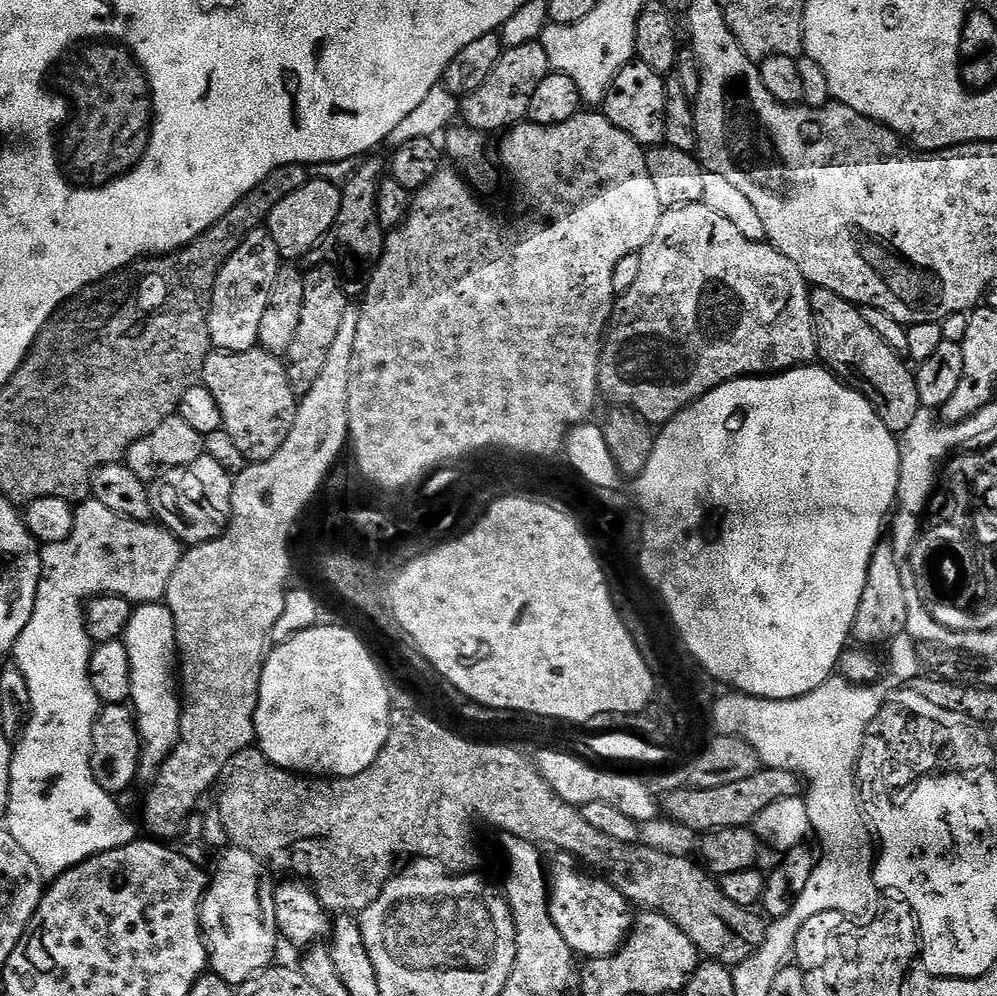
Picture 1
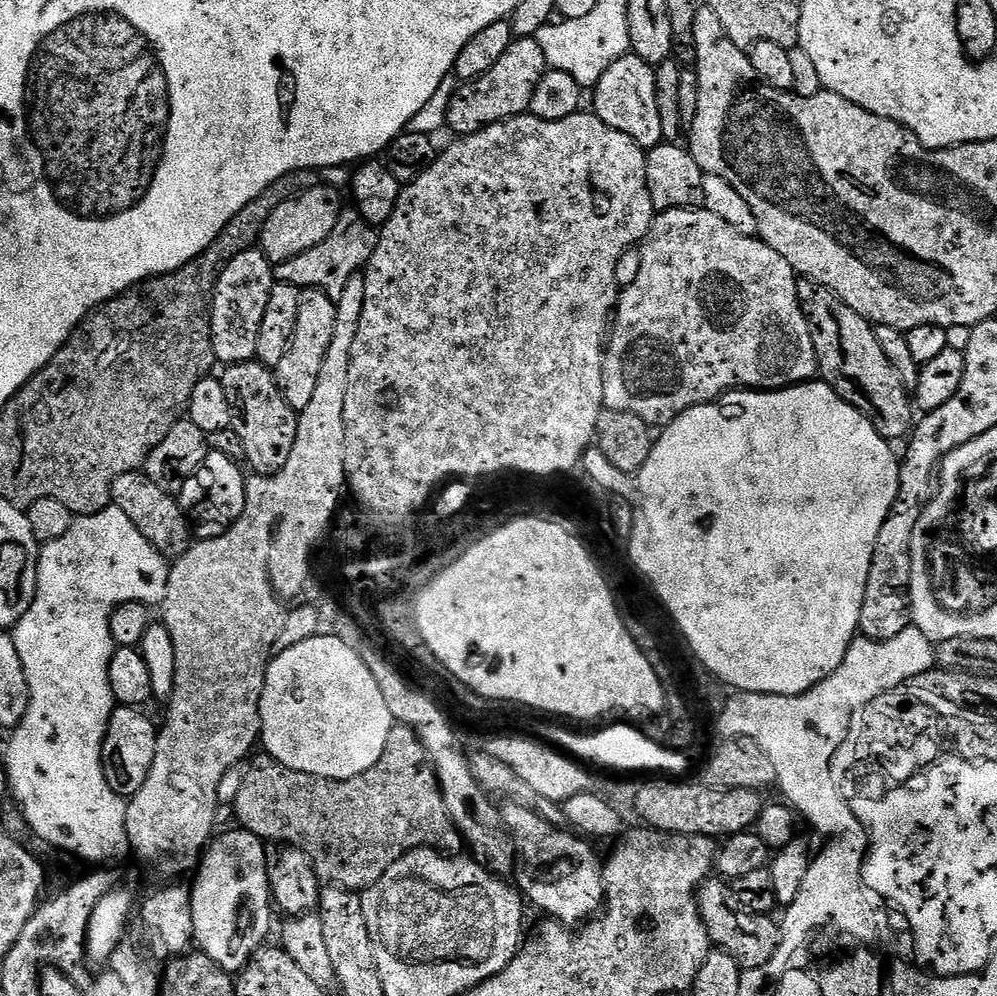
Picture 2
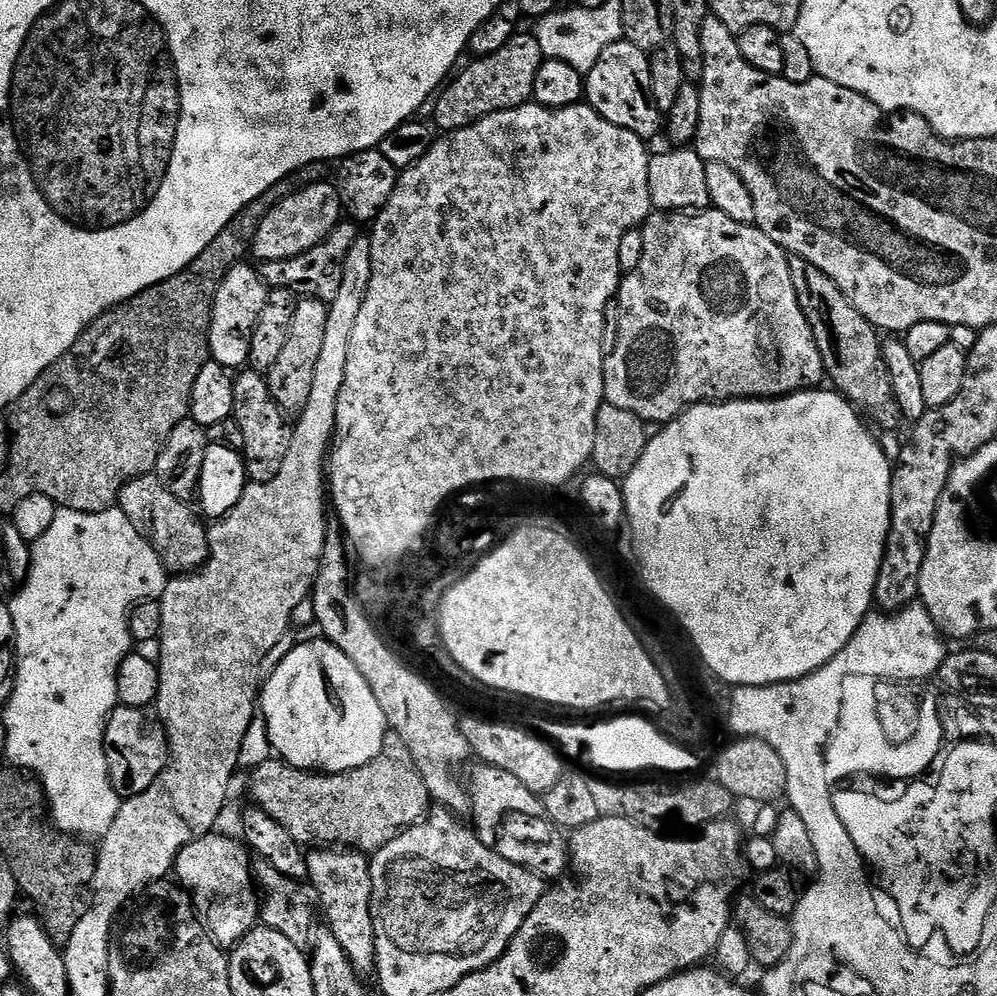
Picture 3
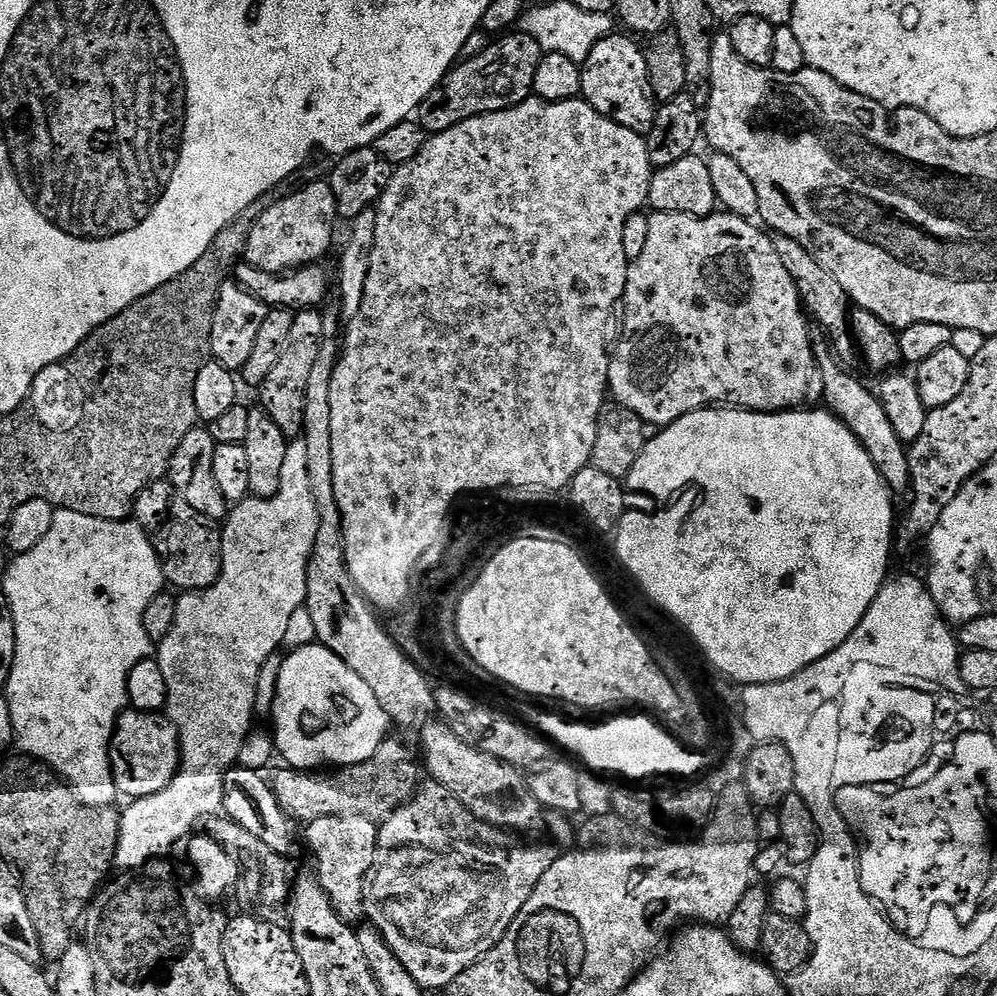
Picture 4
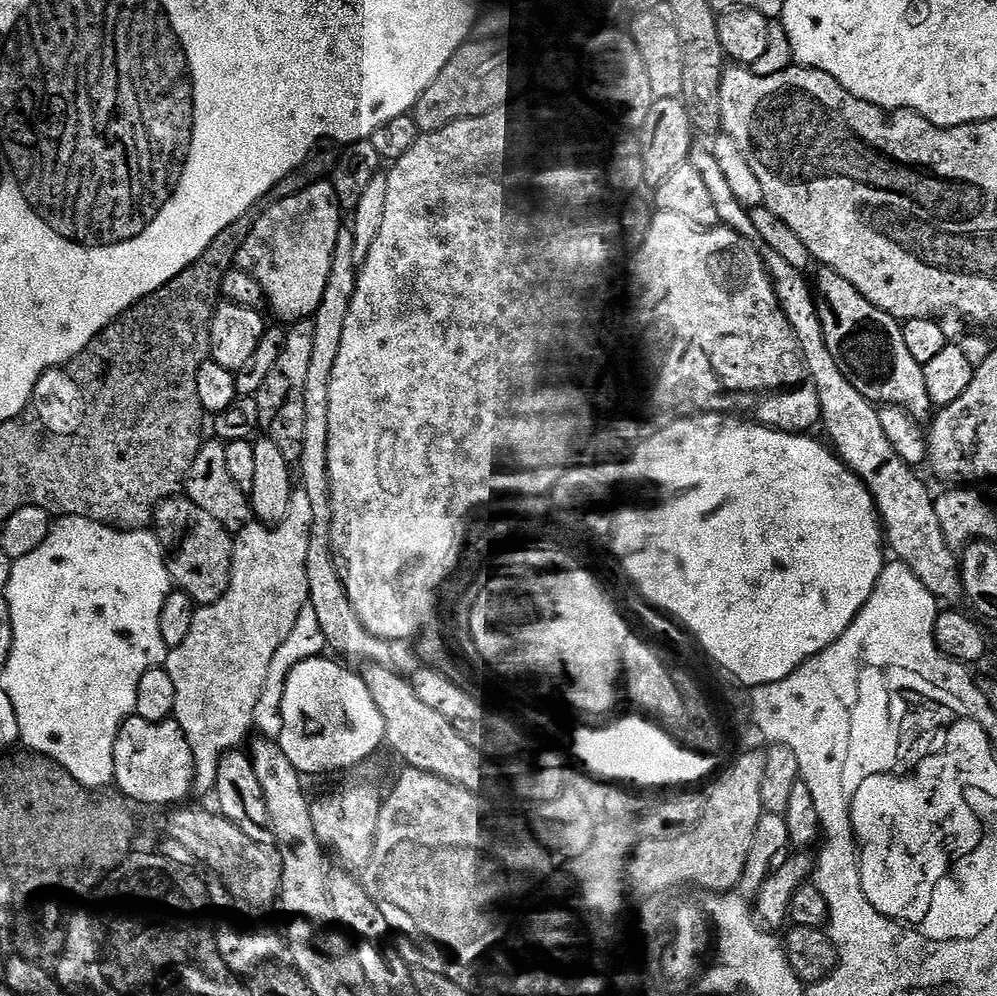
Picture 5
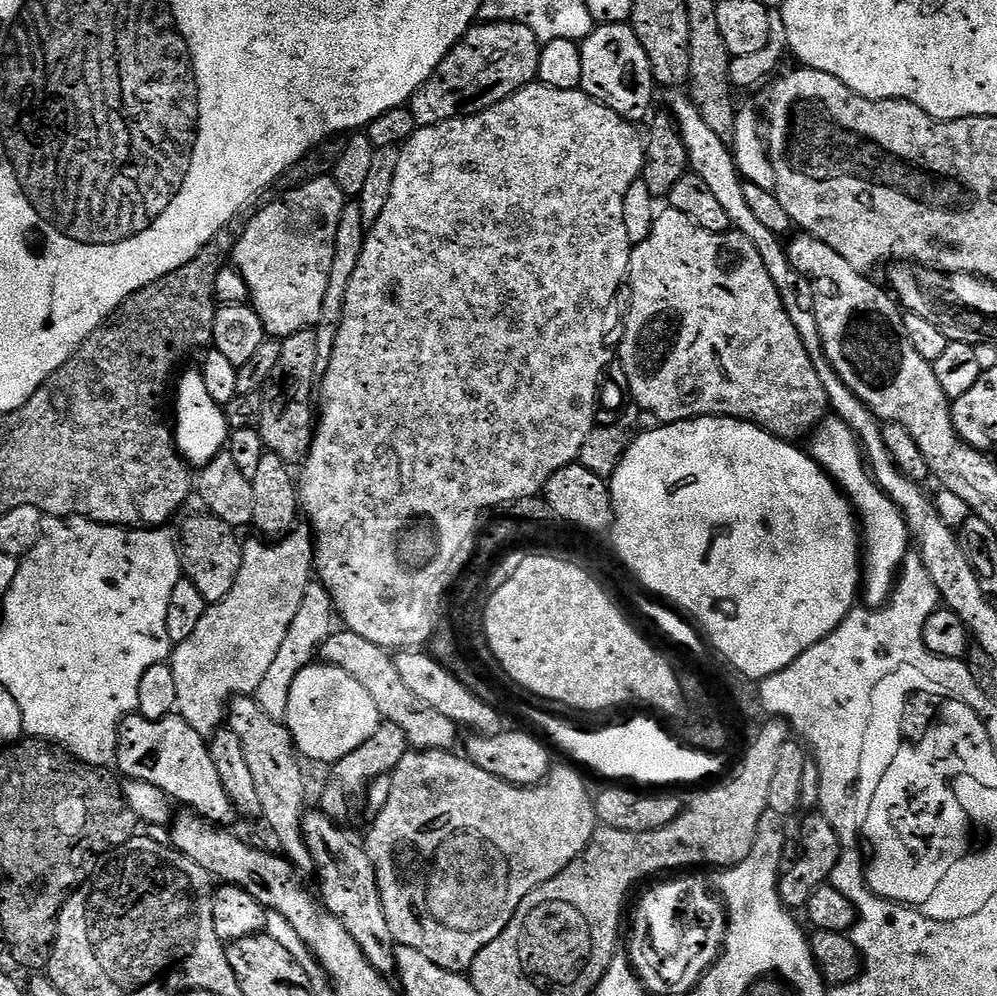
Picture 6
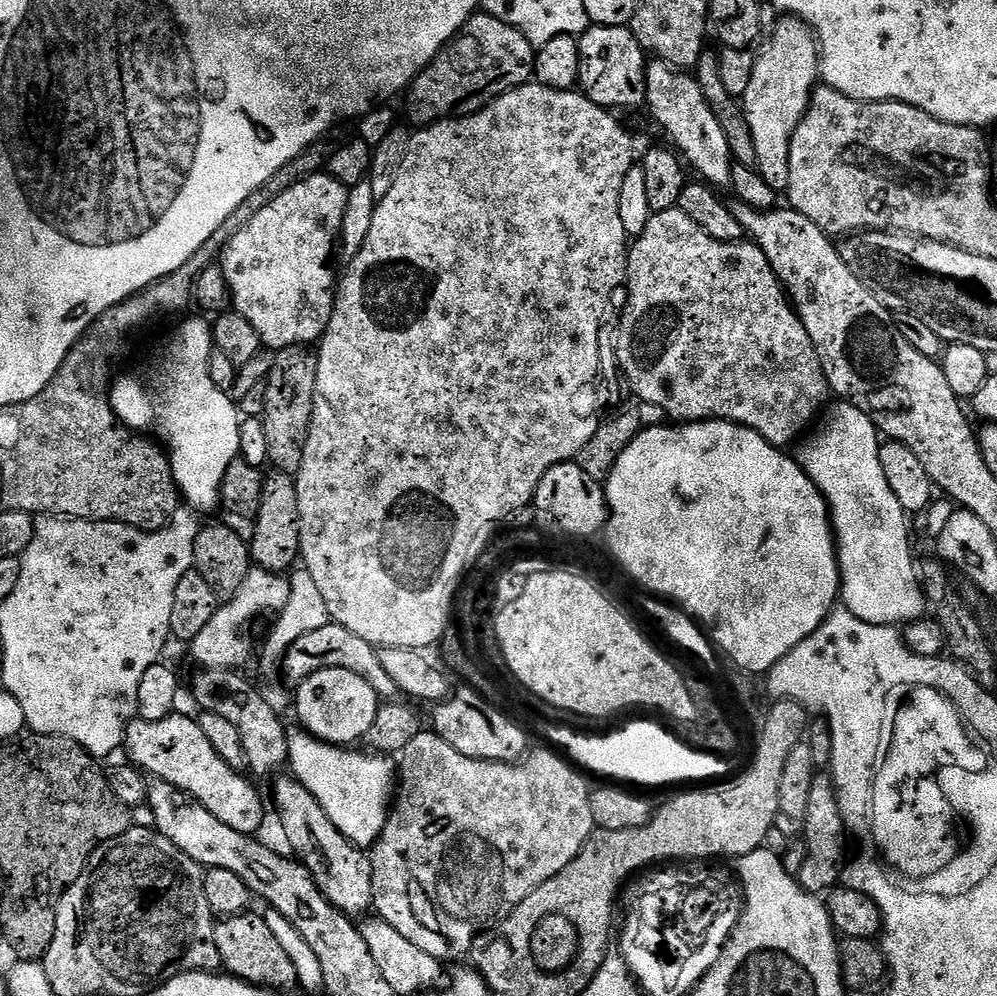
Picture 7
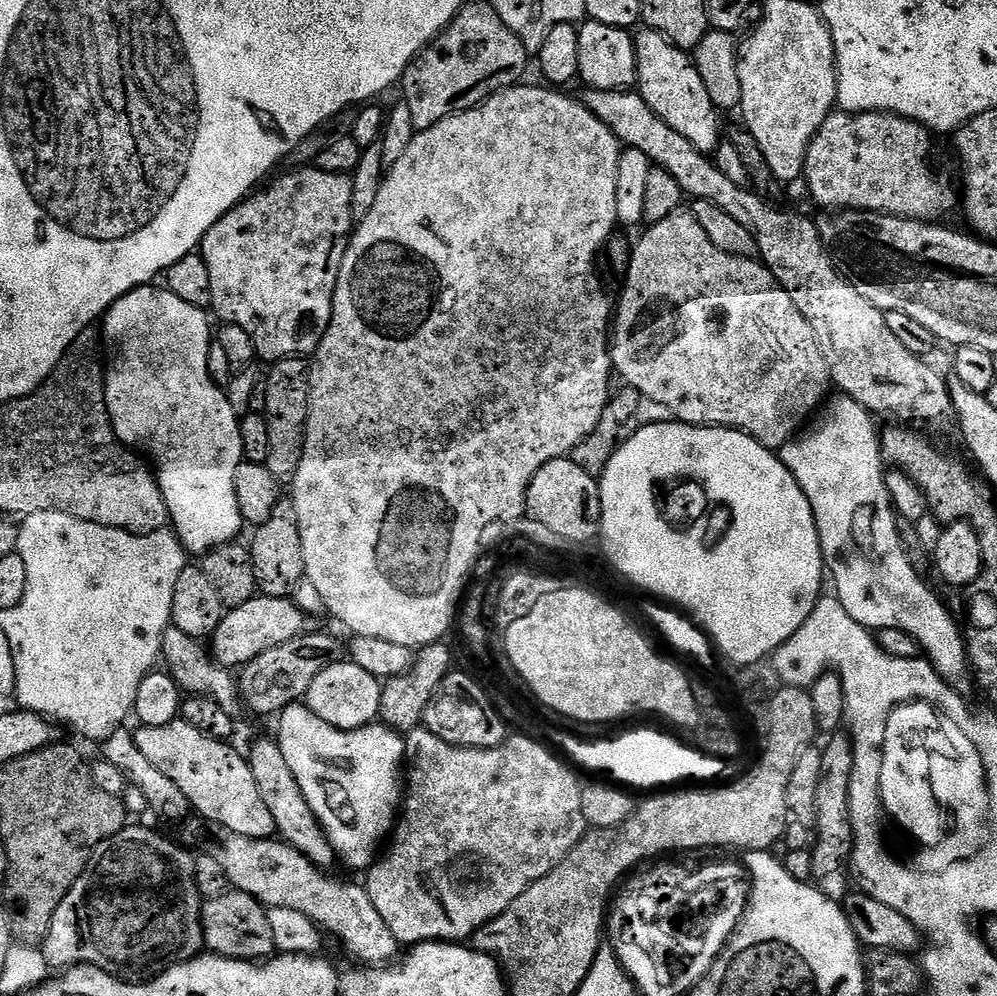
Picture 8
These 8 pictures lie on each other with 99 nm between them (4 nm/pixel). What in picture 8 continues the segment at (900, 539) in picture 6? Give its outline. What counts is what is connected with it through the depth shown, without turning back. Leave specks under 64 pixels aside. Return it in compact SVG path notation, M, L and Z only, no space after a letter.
M843 394L837 397L837 400L829 399L803 431L778 449L780 461L784 463L786 470L790 470L790 474L794 474L798 486L802 486L802 494L806 494L814 510L820 549L831 583L832 580L836 583L834 594L840 599L842 606L846 606L846 614L850 614L850 618L854 618L854 622L858 622L863 628L906 630L910 638L919 642L921 653L947 684L964 686L970 680L966 636L961 625L959 628L955 618L948 613L947 606L928 589L925 577L916 571L902 546L896 525L897 515L884 481L886 461L880 454L877 421L872 413L854 402L854 398Z

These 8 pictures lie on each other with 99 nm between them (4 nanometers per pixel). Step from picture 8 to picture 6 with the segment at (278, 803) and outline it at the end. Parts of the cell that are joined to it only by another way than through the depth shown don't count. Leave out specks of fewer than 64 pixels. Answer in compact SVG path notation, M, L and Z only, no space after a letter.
M308 810L304 813L302 830L306 846L310 850L310 858L314 858L315 879L320 879L319 899L328 912L334 914L334 918L338 918L342 926L346 926L350 938L358 944L358 950L362 950L370 966L383 974L395 973L396 948L392 931L386 922L386 910L382 906L374 866L367 851L361 845L359 848L340 828L343 827L325 812Z

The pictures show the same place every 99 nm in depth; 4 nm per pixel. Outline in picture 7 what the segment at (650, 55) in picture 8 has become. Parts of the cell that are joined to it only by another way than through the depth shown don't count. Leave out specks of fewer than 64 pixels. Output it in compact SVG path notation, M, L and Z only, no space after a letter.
M653 59L648 66L646 94L646 112L656 119L657 126L673 140L671 143L675 151L683 157L687 167L693 173L696 171L700 175L697 177L703 183L717 190L727 189L732 183L732 151L726 143L722 126L718 126L714 110L710 110L702 94L702 86L698 86L695 75L673 68L665 60Z

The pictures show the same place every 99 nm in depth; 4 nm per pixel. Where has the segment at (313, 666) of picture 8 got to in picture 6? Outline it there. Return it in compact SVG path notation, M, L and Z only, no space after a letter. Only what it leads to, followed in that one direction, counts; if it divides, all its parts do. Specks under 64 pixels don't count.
M336 630L321 645L318 656L323 663L338 670L346 670L346 674L350 674L354 682L358 682L366 689L366 694L374 698L374 706L378 706L381 721L398 726L398 730L402 730L402 734L408 739L409 749L417 752L435 752L457 747L455 745L457 724L446 718L446 714L438 714L438 710L427 708L422 698L414 698L414 694L402 683L393 653L389 649L362 638L362 634Z

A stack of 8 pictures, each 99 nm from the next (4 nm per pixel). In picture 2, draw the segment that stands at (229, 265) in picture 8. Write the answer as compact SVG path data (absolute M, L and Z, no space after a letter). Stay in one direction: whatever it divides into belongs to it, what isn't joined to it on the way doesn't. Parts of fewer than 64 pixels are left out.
M321 186L314 190L306 190L278 206L270 218L266 218L266 226L262 230L258 247L266 254L266 258L274 266L278 262L286 262L290 258L298 258L298 254L306 254L306 250L314 250L322 238L330 238L334 230L334 222L338 222L342 211L340 196L332 188Z

